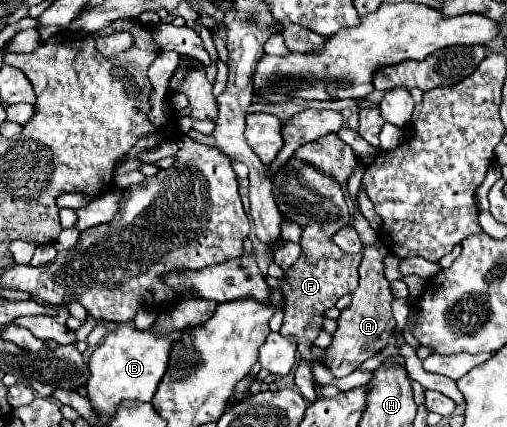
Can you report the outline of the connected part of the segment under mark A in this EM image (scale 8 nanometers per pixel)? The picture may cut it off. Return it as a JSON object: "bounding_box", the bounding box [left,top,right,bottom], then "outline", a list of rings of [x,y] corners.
{"bounding_box":[324,241,396,379],"outline":[[[376,241],[372,245],[362,247],[362,263],[360,263],[360,285],[352,295],[350,305],[336,319],[338,329],[332,335],[332,343],[324,349],[324,365],[332,371],[336,379],[350,375],[356,371],[366,359],[378,355],[394,335],[396,321],[392,317],[392,301],[394,295],[390,291],[390,283],[384,277],[382,259],[388,255],[388,249]]]}

